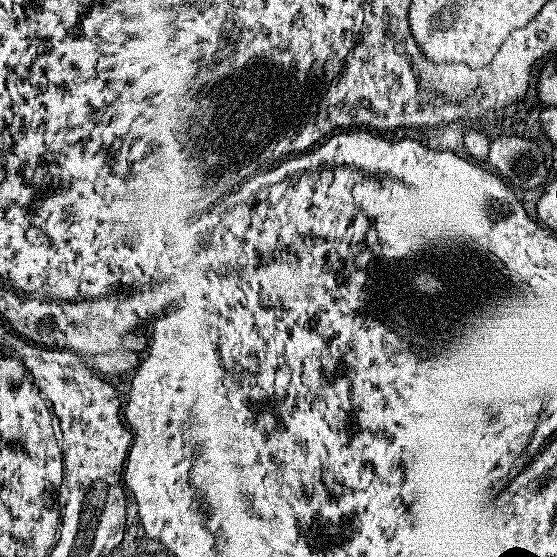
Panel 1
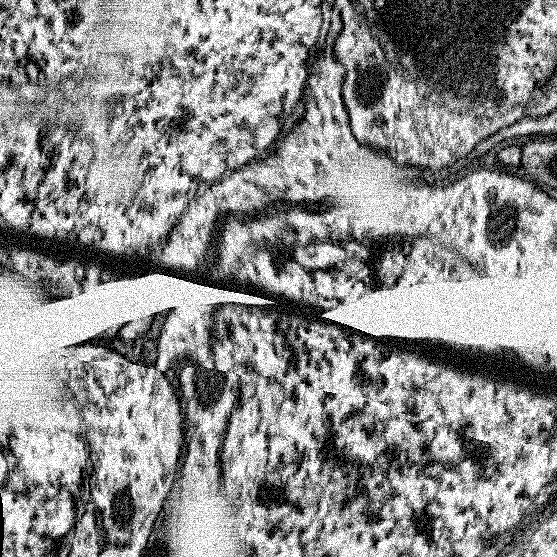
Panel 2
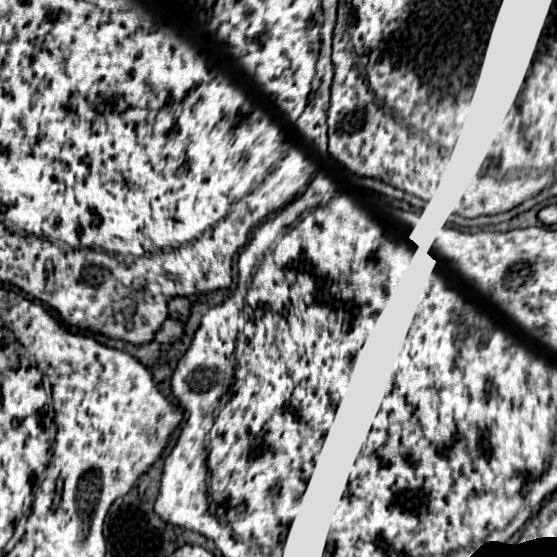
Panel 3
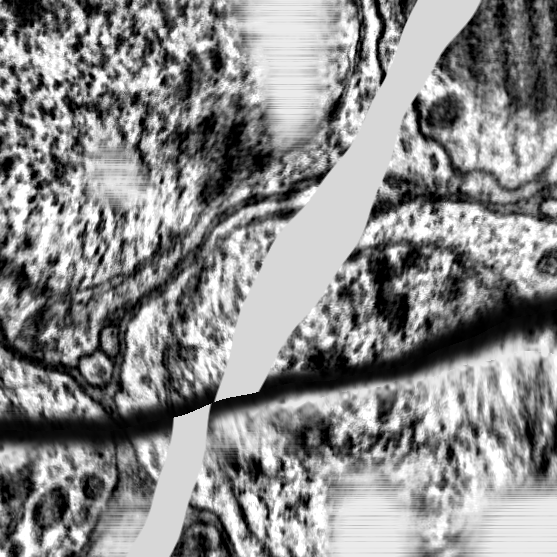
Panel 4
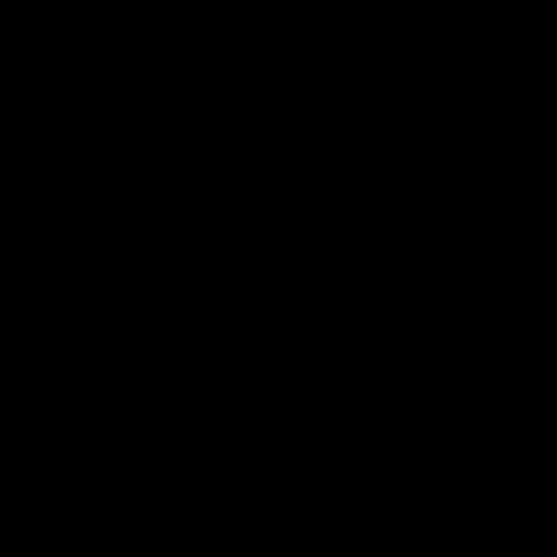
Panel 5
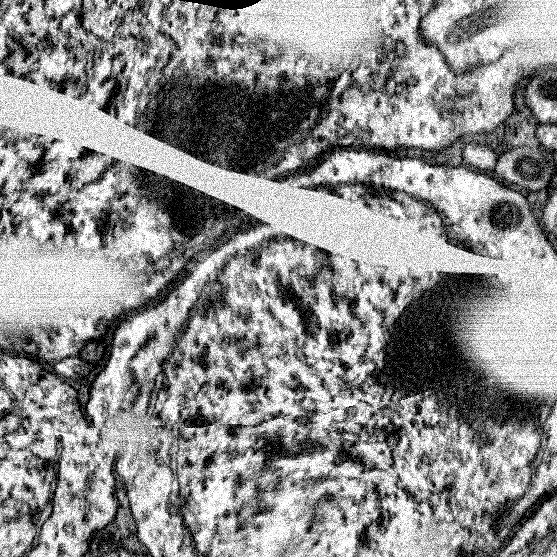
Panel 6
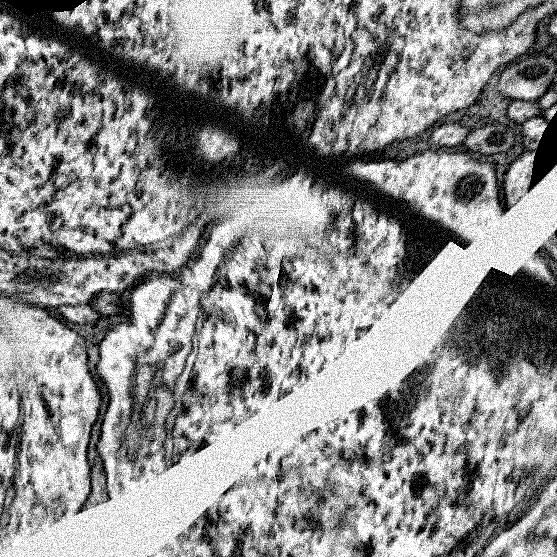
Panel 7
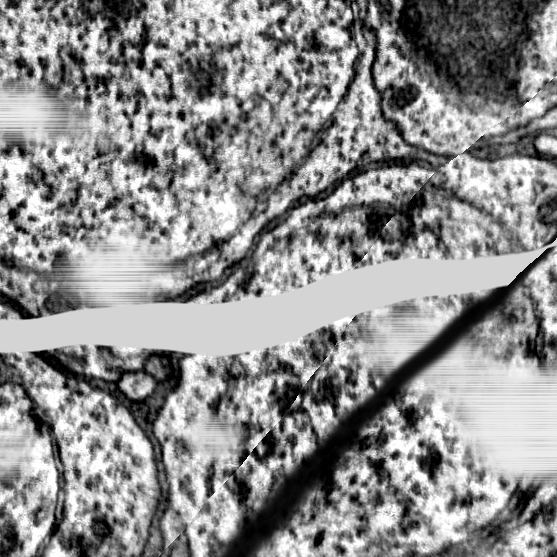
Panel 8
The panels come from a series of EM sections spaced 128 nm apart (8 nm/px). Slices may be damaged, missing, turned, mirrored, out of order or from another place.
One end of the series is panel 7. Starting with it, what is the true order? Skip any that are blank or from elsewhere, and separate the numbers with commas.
7, 6, 1, 4, 8, 2, 3

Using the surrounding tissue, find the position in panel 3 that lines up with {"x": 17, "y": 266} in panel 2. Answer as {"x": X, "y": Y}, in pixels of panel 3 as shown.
{"x": 35, "y": 287}

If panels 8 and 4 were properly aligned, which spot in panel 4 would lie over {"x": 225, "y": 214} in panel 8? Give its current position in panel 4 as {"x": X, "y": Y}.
{"x": 186, "y": 209}

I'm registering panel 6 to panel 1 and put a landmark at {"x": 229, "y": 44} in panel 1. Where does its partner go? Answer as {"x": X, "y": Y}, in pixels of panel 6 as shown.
{"x": 189, "y": 61}

